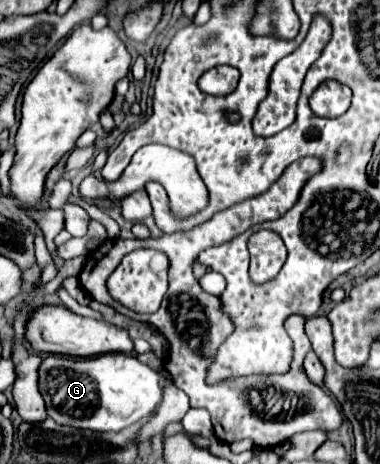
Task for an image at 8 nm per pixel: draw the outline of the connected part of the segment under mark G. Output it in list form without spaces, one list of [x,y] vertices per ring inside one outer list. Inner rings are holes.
[[[44,354],[38,370],[38,388],[54,422],[96,432],[120,432],[146,418],[160,402],[158,372],[132,354],[102,354],[80,360],[60,354]]]

